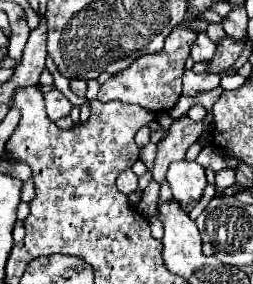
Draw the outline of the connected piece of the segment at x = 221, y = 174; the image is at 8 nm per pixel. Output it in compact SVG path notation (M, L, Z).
M225 169L218 172L215 178L216 196L221 196L223 191L235 184L235 169Z

